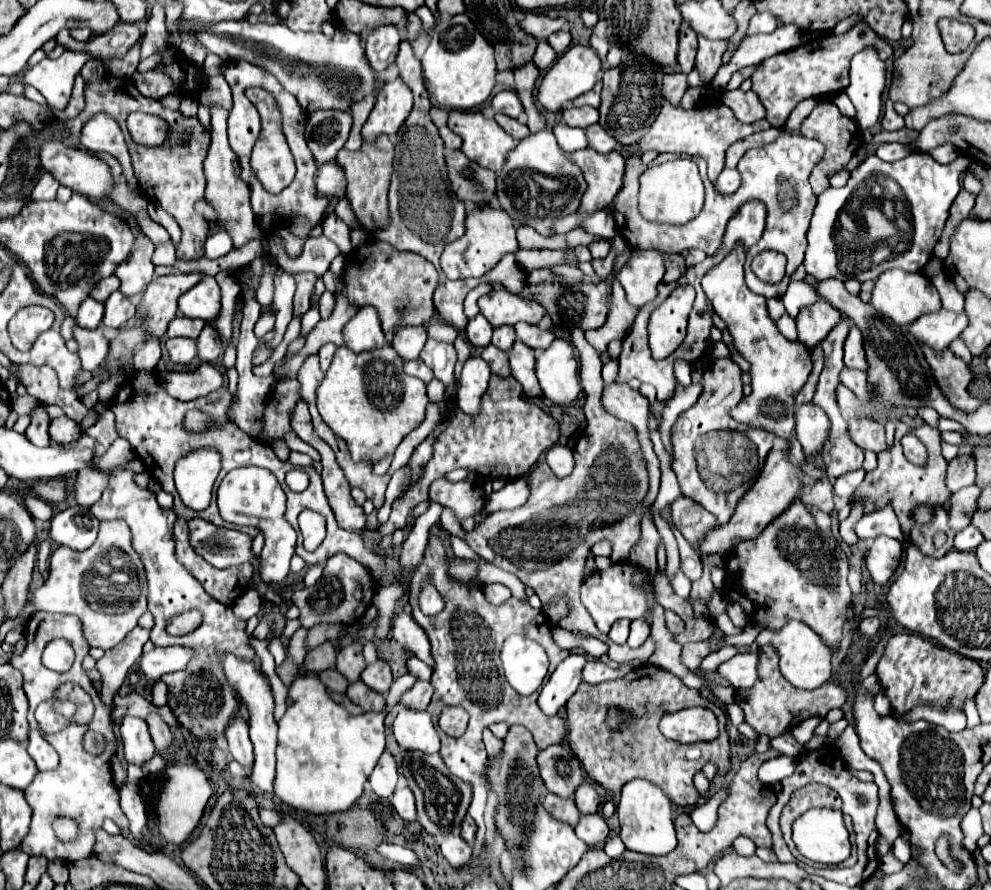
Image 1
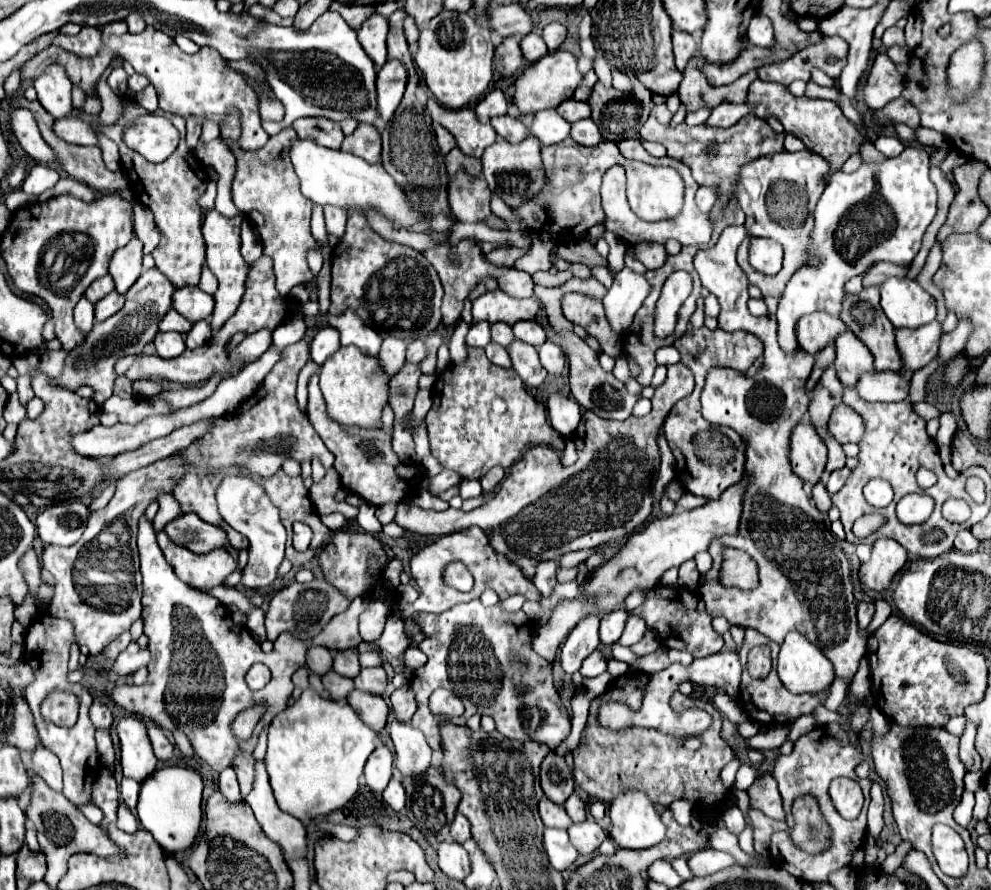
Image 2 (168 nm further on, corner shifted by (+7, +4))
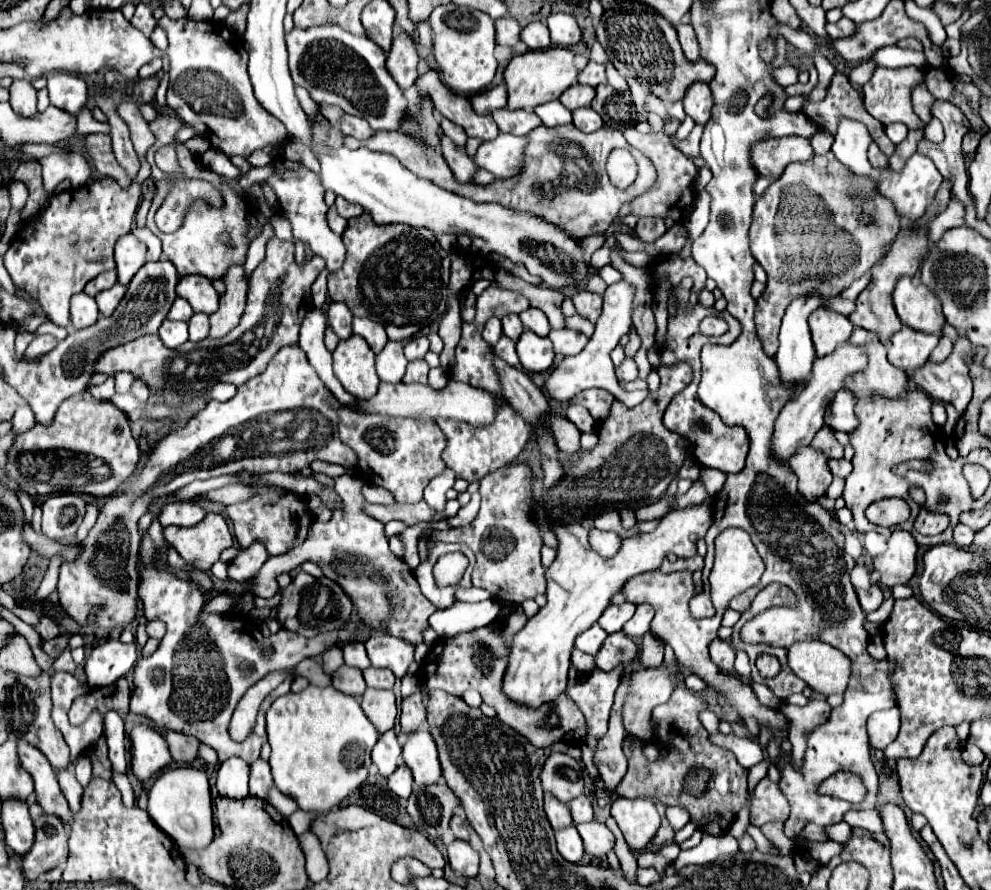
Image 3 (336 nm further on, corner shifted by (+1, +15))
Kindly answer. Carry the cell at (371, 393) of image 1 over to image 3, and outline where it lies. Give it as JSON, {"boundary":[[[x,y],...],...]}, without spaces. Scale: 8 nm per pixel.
{"boundary":[[[351,335],[339,341],[333,351],[333,371],[341,385],[357,399],[371,399],[377,393],[379,377],[375,373],[375,353],[363,337]]]}

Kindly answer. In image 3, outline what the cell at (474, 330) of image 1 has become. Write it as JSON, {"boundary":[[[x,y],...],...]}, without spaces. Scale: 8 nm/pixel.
{"boundary":[[[491,317],[487,323],[485,323],[485,329],[483,329],[483,339],[493,347],[501,337],[501,321],[497,317]]]}

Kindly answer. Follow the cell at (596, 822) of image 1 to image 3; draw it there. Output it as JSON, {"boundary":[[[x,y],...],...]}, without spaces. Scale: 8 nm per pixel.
{"boundary":[[[599,821],[581,823],[581,825],[577,825],[577,829],[579,829],[579,835],[583,839],[585,853],[589,853],[591,857],[603,859],[615,845],[615,837],[607,829],[605,823],[599,823]]]}

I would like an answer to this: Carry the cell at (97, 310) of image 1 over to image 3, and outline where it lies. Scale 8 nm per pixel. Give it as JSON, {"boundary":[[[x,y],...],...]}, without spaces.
{"boundary":[[[77,293],[71,297],[71,331],[85,329],[93,325],[99,317],[97,303],[87,293]]]}

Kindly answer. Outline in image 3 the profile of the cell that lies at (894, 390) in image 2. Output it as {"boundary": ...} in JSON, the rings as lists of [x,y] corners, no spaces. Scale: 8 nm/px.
{"boundary":[[[959,337],[953,353],[943,363],[927,361],[921,369],[911,373],[911,385],[921,387],[929,397],[941,403],[951,403],[957,413],[963,413],[973,395],[969,367],[963,361],[969,347],[969,341]]]}

